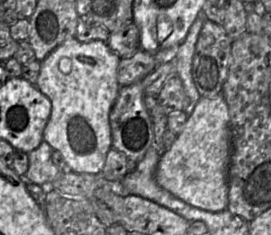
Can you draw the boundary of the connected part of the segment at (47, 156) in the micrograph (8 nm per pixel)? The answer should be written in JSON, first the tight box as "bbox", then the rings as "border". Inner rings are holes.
{"bbox":[22,141,61,185],"border":[[[42,141],[37,148],[28,153],[28,169],[22,176],[26,182],[38,185],[53,182],[61,173],[54,165],[51,154],[53,148],[48,142]]]}

